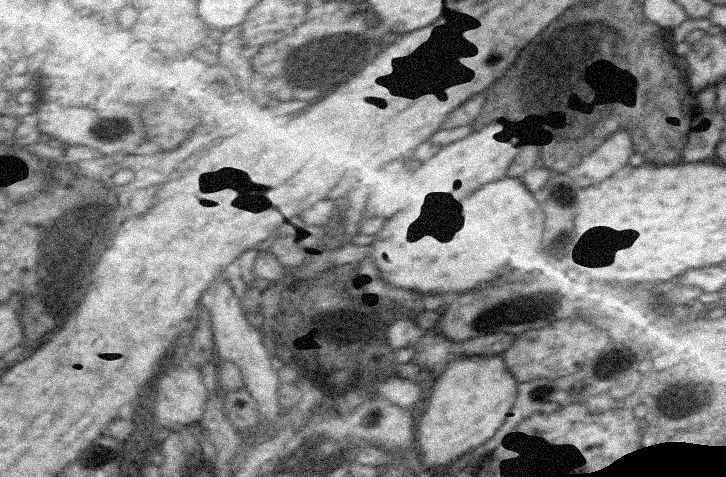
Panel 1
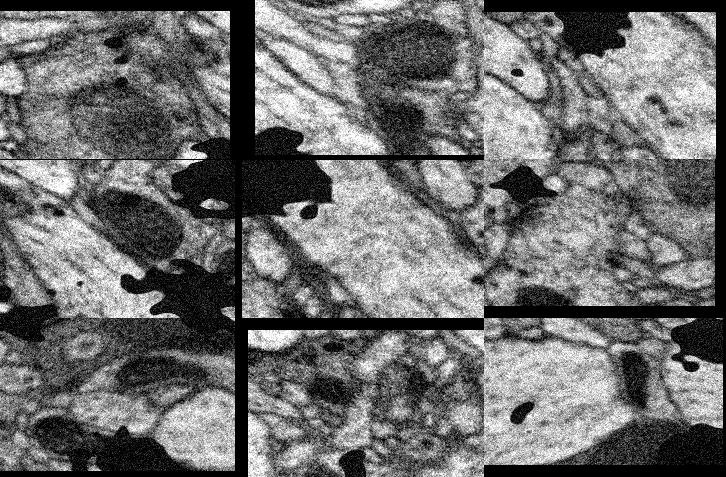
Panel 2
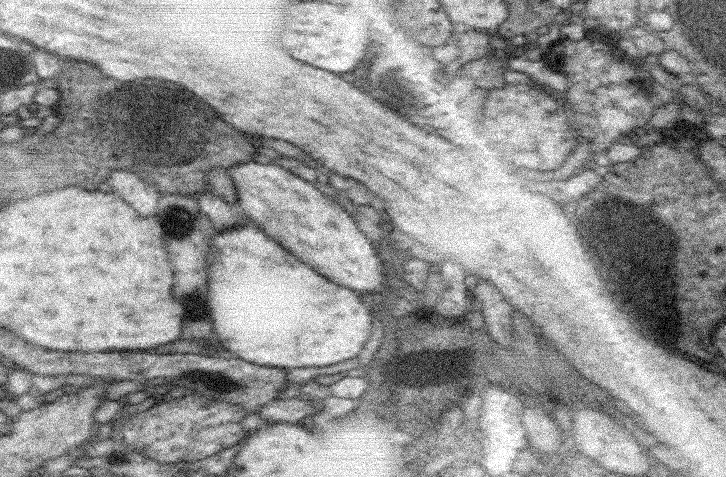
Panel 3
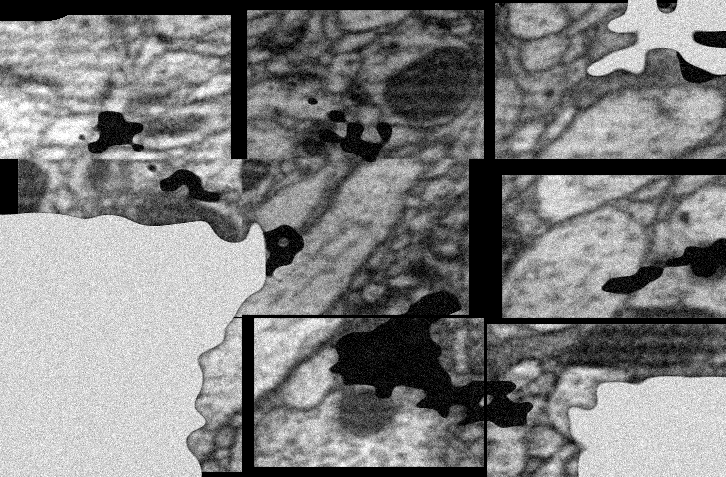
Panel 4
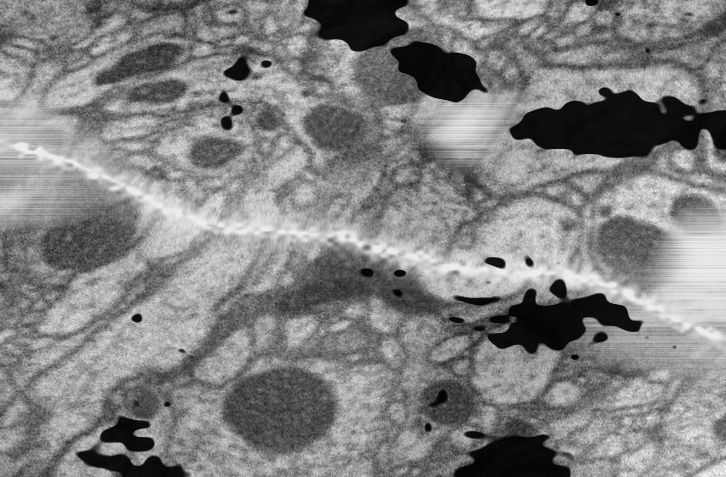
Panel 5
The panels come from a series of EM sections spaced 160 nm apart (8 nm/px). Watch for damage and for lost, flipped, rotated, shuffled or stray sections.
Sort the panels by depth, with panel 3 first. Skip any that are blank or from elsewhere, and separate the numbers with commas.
3, 1, 2, 4, 5

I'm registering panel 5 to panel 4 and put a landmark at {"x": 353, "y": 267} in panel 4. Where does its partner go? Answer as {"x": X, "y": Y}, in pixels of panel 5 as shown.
{"x": 295, "y": 252}

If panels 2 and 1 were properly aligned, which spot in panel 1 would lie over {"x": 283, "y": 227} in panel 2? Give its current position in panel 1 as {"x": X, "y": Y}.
{"x": 170, "y": 349}

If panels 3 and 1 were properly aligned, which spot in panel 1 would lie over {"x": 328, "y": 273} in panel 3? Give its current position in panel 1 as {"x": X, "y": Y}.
{"x": 410, "y": 213}

